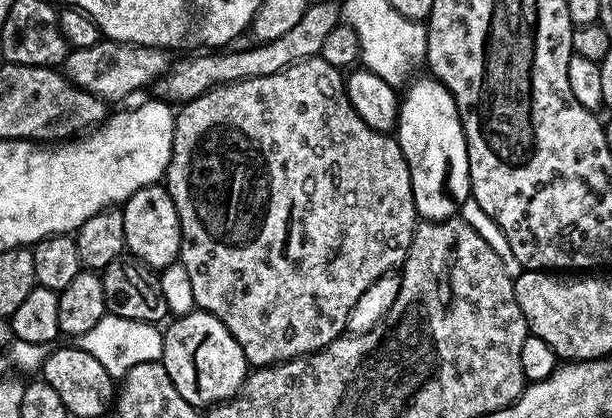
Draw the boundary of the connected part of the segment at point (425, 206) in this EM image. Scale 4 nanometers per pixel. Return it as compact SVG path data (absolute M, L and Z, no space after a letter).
M434 77L426 78L402 92L397 138L409 165L416 216L423 221L438 221L460 214L463 202L471 198L471 178L467 142L457 105L443 83Z

